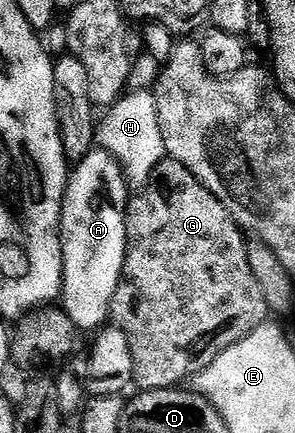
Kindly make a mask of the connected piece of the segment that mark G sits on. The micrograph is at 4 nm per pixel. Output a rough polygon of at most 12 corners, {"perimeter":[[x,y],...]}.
{"perimeter":[[164,158],[109,318],[169,390],[268,321],[248,239]]}

